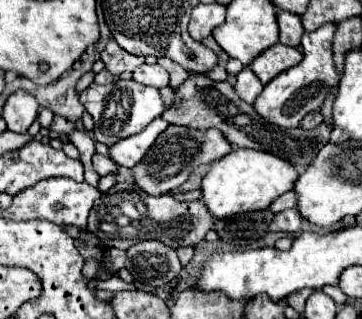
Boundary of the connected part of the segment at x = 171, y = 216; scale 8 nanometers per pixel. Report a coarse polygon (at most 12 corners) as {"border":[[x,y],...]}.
{"border":[[133,181],[95,201],[107,247],[197,245],[213,227],[199,201],[151,197]]}

